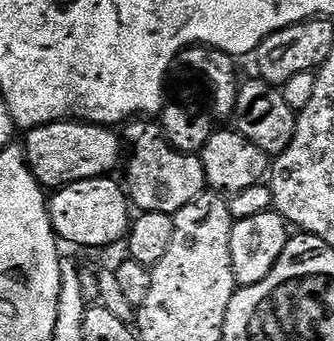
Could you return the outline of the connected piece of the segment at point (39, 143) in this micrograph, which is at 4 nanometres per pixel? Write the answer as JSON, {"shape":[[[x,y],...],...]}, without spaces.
{"shape":[[[67,120],[49,122],[47,126],[37,126],[25,135],[26,162],[36,180],[44,188],[61,188],[79,182],[113,175],[114,169],[123,161],[122,142],[117,129],[97,126],[94,122]]]}

